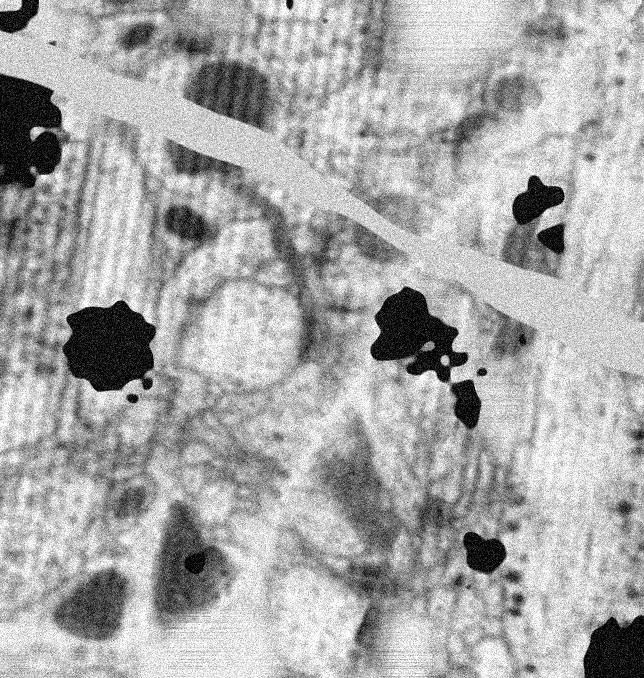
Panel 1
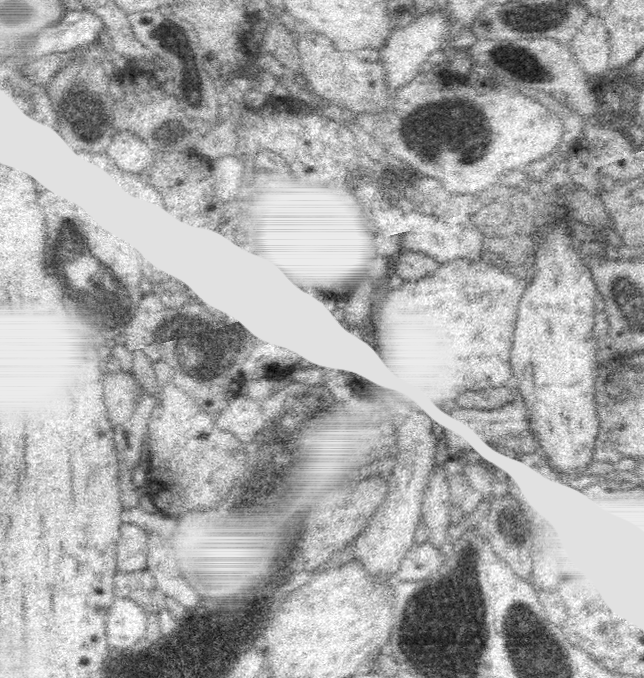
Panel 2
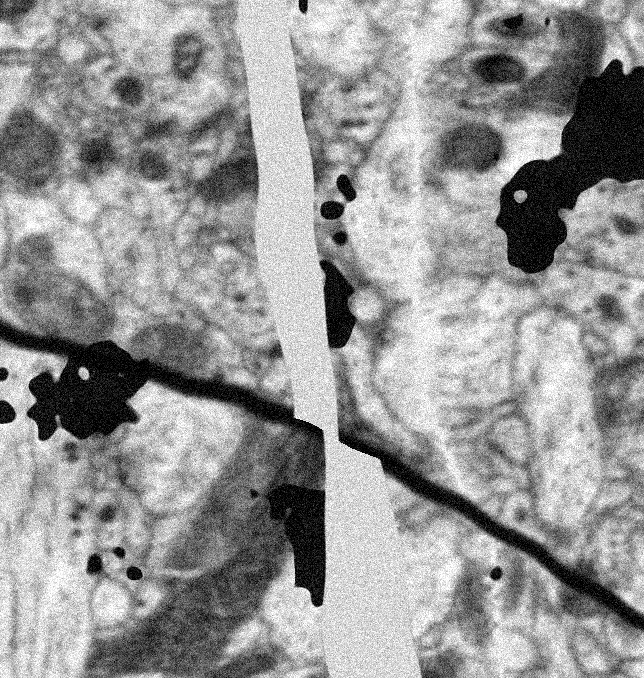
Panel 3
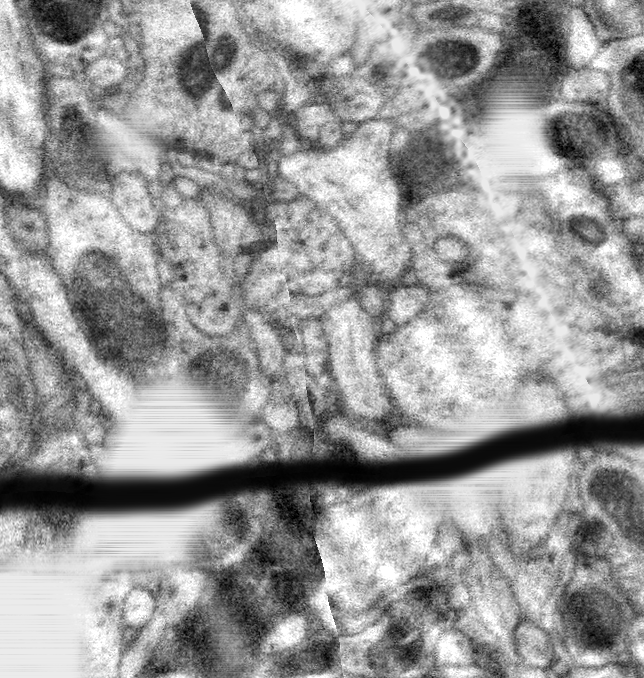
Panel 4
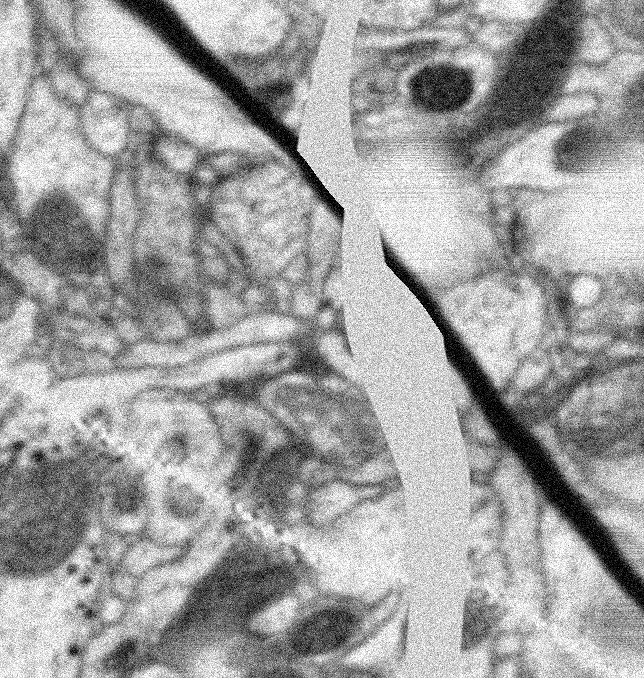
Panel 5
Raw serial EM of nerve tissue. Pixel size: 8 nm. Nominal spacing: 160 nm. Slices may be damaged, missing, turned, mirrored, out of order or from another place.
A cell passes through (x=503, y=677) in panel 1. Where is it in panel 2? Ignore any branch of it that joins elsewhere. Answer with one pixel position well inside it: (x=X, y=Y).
(x=126, y=623)

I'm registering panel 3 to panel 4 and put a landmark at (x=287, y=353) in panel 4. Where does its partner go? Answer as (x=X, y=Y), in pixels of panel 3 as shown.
(x=235, y=338)

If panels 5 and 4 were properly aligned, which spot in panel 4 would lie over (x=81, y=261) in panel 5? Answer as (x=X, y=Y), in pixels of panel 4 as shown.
(x=130, y=337)

